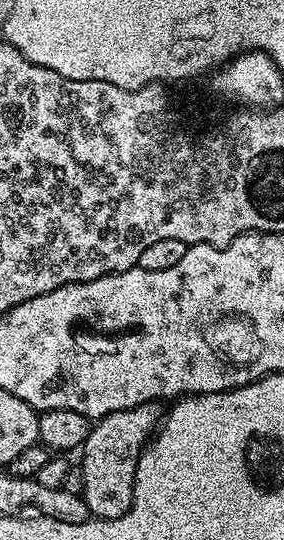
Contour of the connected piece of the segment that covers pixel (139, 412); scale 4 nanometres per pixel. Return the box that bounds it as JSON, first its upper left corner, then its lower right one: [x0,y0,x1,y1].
[78,402,162,519]

